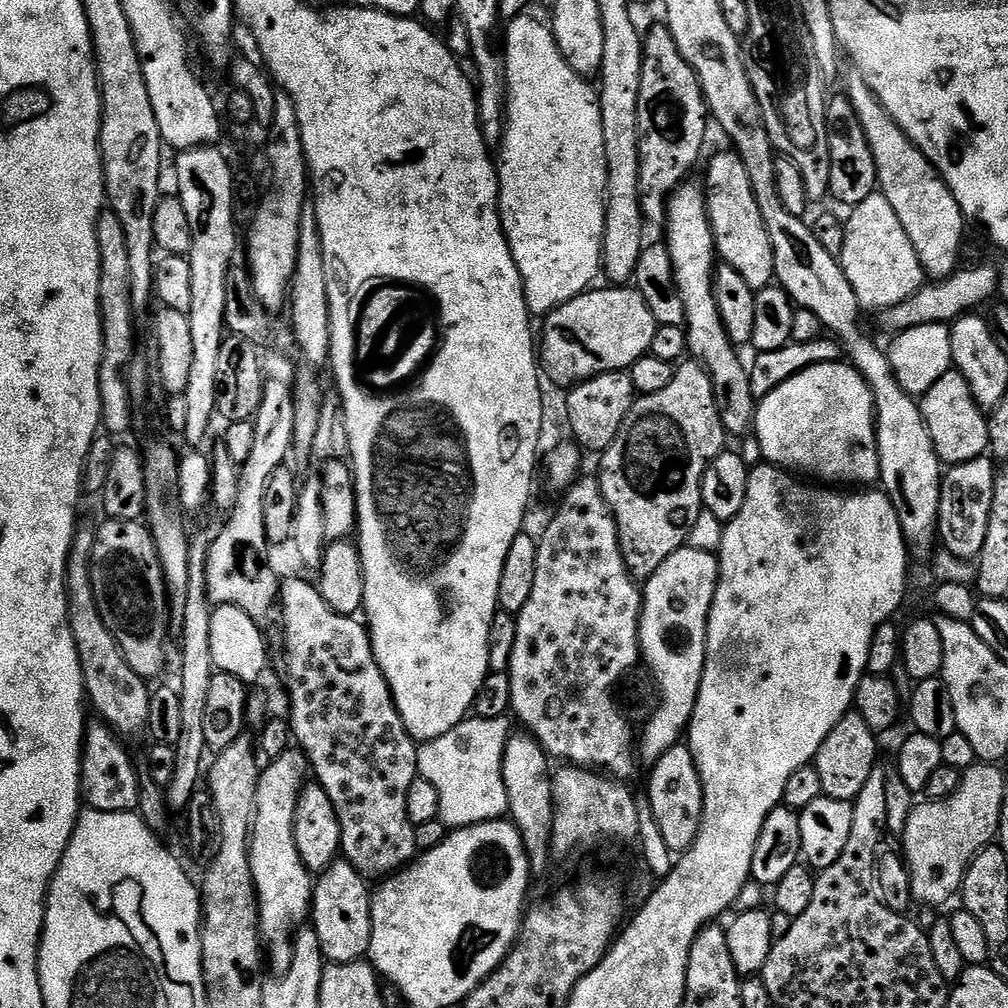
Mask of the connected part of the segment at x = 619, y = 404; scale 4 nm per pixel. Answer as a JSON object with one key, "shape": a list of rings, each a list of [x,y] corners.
{"shape":[[[622,371],[607,372],[583,381],[575,385],[567,393],[567,396],[568,424],[572,427],[573,436],[571,439],[585,453],[603,454],[610,446],[610,442],[614,442],[614,438],[618,434],[633,400],[637,399],[638,393],[632,384],[631,375],[627,371]]]}

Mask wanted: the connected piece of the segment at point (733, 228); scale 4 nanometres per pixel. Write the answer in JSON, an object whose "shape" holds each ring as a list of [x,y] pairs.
{"shape":[[[734,151],[720,152],[709,162],[704,172],[702,191],[708,208],[708,222],[712,227],[715,255],[738,270],[753,292],[769,287],[776,279],[774,246],[770,246],[770,234],[766,234],[766,222],[762,222],[762,212],[758,210],[758,200],[754,198],[750,174]]]}

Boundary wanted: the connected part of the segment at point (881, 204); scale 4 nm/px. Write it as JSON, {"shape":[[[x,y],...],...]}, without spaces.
{"shape":[[[873,194],[849,212],[852,213],[848,220],[846,216],[844,241],[838,259],[861,309],[892,308],[920,291],[926,277],[910,238],[906,238],[906,230],[902,230],[902,222],[898,222],[898,214],[894,214],[894,206],[890,206],[884,196]]]}

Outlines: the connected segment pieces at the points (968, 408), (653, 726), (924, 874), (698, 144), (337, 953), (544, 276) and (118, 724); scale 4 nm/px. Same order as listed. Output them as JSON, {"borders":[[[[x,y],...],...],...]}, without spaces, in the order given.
{"borders":[[[[951,370],[939,378],[919,401],[926,430],[934,442],[941,465],[951,466],[970,462],[988,452],[988,422],[985,413],[976,405],[970,388],[960,372]]],[[[685,546],[670,554],[643,585],[638,643],[642,664],[652,671],[652,680],[660,691],[660,709],[647,717],[648,725],[638,736],[638,756],[645,765],[655,764],[666,750],[677,747],[692,721],[704,669],[708,614],[719,577],[720,567],[713,553]]],[[[974,763],[962,773],[954,794],[913,807],[902,835],[902,857],[907,865],[913,901],[939,906],[955,892],[957,895],[970,861],[997,839],[1002,802],[1006,798],[1002,769],[994,764]]],[[[655,26],[642,40],[644,61],[640,67],[638,90],[638,158],[640,159],[640,210],[644,219],[644,235],[656,242],[666,232],[668,198],[689,179],[688,171],[700,160],[704,148],[704,135],[708,132],[710,113],[700,89],[698,78],[686,61],[679,56],[678,48],[664,26]]],[[[343,858],[337,859],[327,870],[319,873],[312,890],[310,924],[318,934],[320,949],[328,964],[349,964],[367,957],[370,934],[372,933],[372,897],[369,885],[364,877],[358,875],[347,860]]],[[[521,14],[511,17],[507,21],[508,29],[504,32],[504,44],[502,40],[502,63],[504,66],[504,123],[502,135],[498,141],[500,157],[495,157],[496,181],[500,184],[500,225],[504,228],[504,237],[508,248],[512,251],[512,257],[516,263],[516,269],[520,275],[520,281],[524,284],[524,301],[529,313],[533,317],[543,318],[549,312],[553,312],[558,306],[570,302],[576,296],[589,291],[597,283],[596,275],[602,272],[600,263],[600,250],[604,237],[604,205],[606,203],[606,169],[604,166],[604,143],[602,142],[602,116],[598,103],[597,93],[587,84],[579,73],[562,58],[556,46],[556,40],[552,37],[551,27],[540,20],[535,20],[529,14]]],[[[77,523],[76,537],[72,540],[68,555],[68,621],[70,634],[74,634],[74,646],[78,650],[78,658],[84,675],[84,690],[87,699],[96,707],[101,721],[107,724],[117,736],[127,738],[143,733],[148,727],[148,698],[150,688],[146,681],[126,662],[118,642],[106,630],[106,622],[98,614],[98,606],[94,602],[94,590],[90,582],[90,566],[92,551],[96,545],[97,525]]]]}

